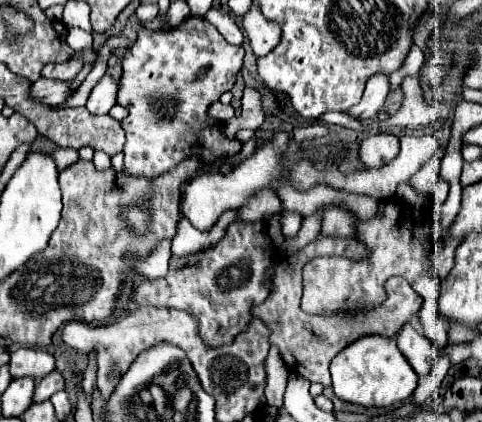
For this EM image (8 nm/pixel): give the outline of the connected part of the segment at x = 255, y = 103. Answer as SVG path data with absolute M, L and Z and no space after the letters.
M245 87L245 95L243 95L241 103L243 103L243 113L241 113L241 117L233 117L233 119L225 121L225 127L223 127L225 135L231 137L231 139L235 137L235 133L237 133L239 129L253 129L253 131L255 131L255 129L263 123L261 97L259 97L259 93L257 93L255 89Z

